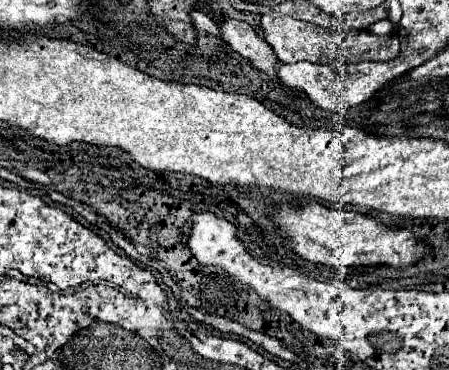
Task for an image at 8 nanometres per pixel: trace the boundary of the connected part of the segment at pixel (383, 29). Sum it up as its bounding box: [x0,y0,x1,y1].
[368,19,395,36]

